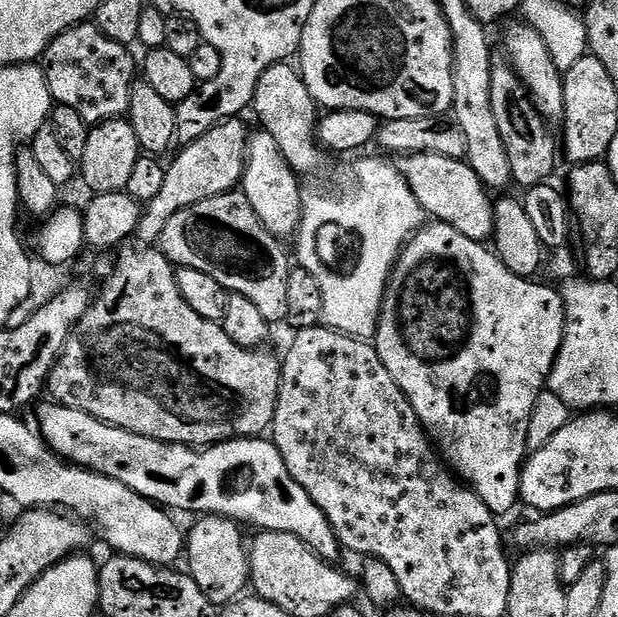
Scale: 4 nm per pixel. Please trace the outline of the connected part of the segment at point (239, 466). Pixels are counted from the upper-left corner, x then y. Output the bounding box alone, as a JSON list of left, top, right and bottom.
[35,404,343,562]

